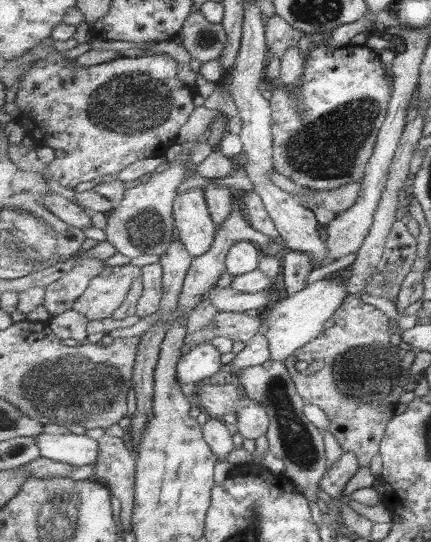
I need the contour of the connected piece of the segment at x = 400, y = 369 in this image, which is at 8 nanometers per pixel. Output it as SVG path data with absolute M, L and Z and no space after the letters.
M348 295L333 315L334 324L321 336L299 348L286 361L286 367L305 403L327 409L331 419L330 432L337 437L344 451L356 455L359 467L369 467L371 459L380 453L387 426L395 417L399 397L407 392L405 385L411 382L409 369L415 364L415 353L396 349L397 338L391 333L391 317L375 305L363 303L358 296Z

